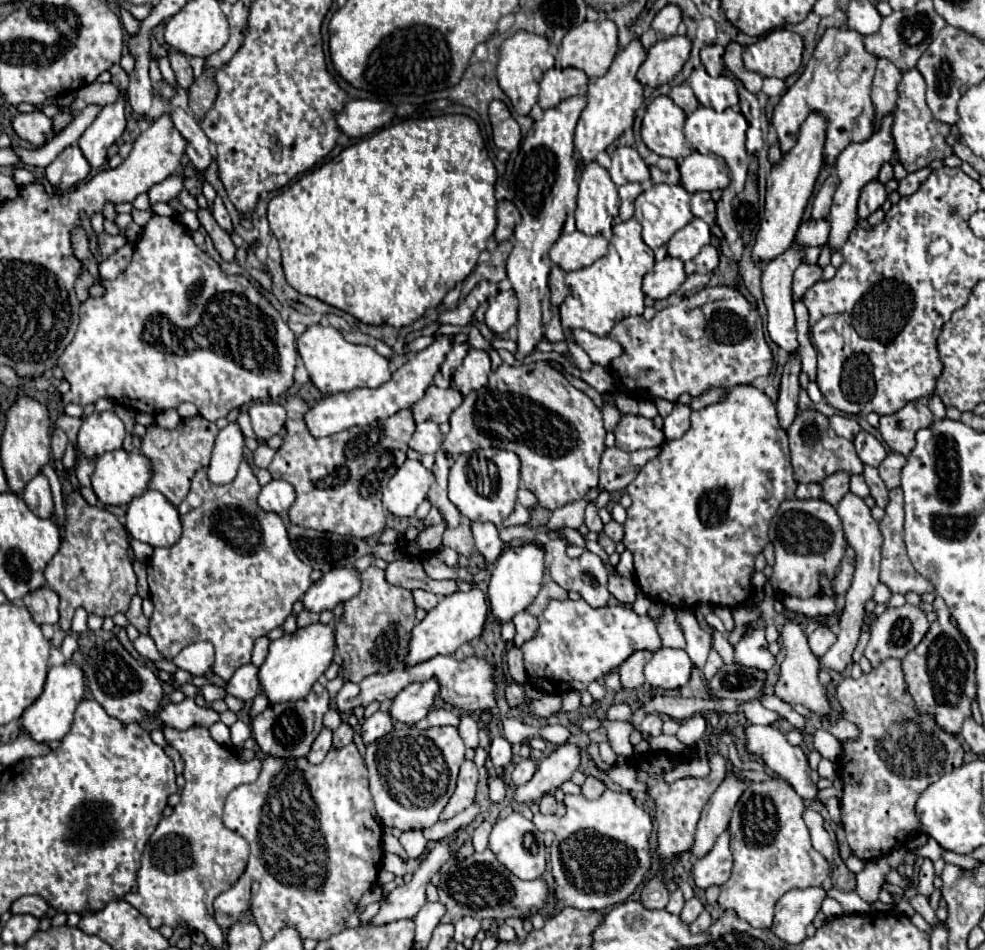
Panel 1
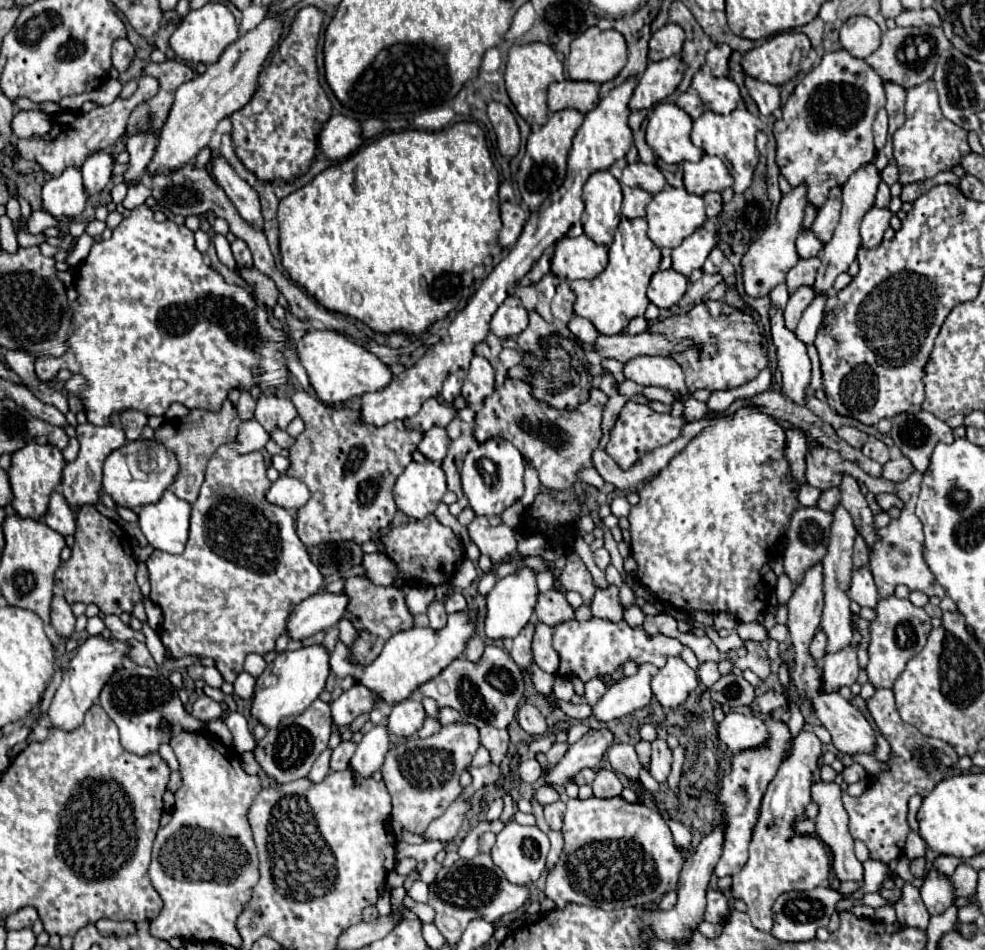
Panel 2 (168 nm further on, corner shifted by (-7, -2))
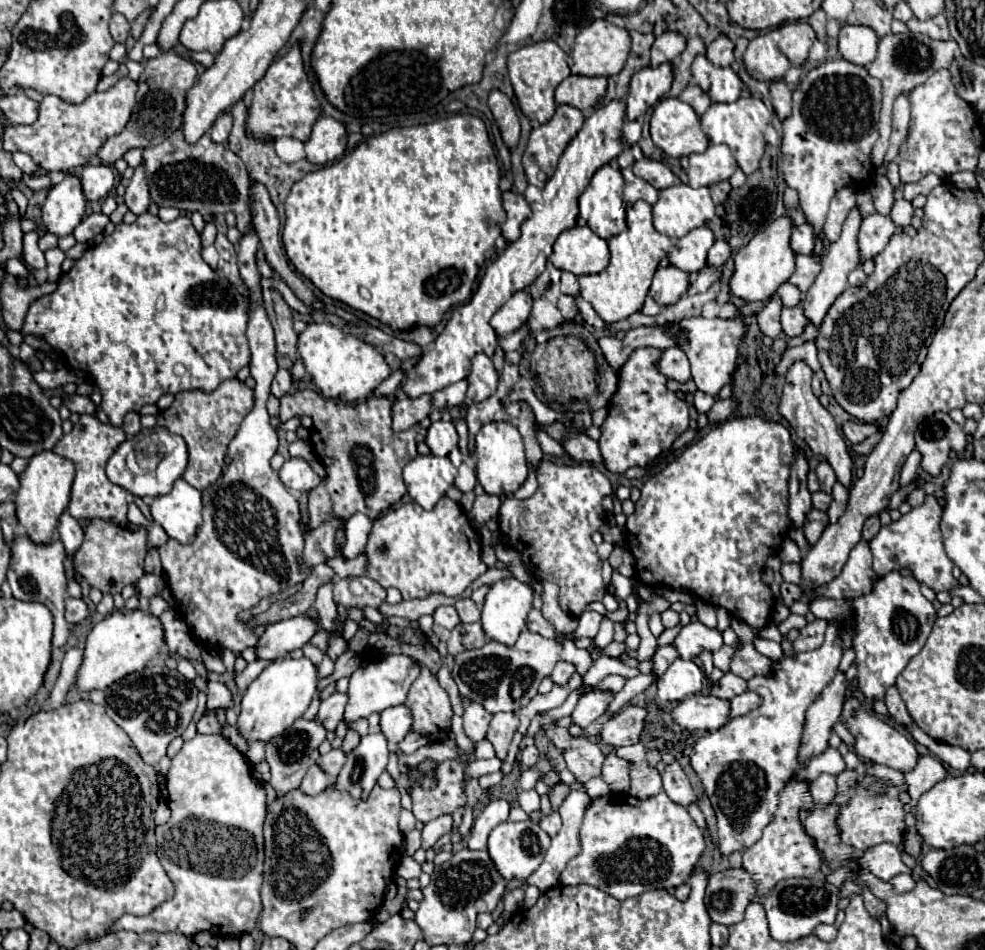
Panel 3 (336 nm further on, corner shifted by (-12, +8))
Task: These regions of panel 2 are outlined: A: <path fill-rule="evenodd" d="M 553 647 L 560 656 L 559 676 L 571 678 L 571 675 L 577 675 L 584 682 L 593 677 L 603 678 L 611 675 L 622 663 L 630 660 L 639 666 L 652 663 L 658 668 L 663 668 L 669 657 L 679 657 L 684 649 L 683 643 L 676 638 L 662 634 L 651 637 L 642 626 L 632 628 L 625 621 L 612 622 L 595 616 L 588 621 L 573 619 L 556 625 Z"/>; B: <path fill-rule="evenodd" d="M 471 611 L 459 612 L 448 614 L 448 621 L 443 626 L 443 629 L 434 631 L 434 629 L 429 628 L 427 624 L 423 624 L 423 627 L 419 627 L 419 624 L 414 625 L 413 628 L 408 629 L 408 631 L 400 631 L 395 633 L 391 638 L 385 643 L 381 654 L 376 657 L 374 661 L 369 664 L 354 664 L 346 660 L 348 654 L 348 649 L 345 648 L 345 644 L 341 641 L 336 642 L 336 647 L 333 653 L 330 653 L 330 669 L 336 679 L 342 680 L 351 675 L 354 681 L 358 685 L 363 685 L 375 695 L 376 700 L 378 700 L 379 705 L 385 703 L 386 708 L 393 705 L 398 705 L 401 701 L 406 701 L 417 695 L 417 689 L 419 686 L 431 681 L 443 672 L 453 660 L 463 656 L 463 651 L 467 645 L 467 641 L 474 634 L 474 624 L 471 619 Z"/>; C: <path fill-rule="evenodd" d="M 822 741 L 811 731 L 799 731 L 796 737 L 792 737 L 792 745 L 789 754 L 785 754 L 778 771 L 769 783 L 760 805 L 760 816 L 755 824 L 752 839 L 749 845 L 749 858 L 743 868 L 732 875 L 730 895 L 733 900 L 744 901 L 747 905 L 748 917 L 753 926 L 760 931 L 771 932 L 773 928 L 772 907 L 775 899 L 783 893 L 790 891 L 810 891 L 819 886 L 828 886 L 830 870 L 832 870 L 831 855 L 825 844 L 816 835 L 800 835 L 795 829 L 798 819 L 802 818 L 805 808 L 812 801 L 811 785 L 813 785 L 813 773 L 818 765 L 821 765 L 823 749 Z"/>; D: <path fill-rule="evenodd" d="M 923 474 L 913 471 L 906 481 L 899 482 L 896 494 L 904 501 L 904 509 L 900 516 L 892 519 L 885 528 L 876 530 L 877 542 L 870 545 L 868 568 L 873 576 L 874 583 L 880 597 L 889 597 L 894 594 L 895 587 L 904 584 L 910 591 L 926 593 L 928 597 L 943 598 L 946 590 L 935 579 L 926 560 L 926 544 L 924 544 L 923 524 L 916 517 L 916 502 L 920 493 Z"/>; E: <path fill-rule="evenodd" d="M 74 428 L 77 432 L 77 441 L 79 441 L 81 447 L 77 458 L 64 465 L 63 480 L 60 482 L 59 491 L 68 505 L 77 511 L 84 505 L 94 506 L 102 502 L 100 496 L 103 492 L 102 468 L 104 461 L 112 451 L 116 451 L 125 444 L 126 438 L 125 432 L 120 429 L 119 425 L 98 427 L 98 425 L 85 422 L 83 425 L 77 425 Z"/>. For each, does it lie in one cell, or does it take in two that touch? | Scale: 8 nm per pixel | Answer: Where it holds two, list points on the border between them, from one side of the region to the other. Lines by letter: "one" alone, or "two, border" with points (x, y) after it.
A: one
B: one
C: one
D: one
E: one

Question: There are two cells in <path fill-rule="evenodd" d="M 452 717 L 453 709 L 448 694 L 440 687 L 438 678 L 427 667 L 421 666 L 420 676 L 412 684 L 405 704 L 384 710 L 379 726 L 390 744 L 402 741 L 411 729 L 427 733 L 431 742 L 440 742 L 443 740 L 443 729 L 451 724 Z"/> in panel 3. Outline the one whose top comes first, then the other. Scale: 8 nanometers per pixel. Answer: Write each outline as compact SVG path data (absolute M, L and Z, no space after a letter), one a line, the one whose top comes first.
M421 666L405 705L412 711L411 729L427 733L431 742L443 740L443 729L451 724L453 709L448 694L427 667Z
M405 704L388 707L380 718L379 726L390 744L402 741L413 725L412 711Z

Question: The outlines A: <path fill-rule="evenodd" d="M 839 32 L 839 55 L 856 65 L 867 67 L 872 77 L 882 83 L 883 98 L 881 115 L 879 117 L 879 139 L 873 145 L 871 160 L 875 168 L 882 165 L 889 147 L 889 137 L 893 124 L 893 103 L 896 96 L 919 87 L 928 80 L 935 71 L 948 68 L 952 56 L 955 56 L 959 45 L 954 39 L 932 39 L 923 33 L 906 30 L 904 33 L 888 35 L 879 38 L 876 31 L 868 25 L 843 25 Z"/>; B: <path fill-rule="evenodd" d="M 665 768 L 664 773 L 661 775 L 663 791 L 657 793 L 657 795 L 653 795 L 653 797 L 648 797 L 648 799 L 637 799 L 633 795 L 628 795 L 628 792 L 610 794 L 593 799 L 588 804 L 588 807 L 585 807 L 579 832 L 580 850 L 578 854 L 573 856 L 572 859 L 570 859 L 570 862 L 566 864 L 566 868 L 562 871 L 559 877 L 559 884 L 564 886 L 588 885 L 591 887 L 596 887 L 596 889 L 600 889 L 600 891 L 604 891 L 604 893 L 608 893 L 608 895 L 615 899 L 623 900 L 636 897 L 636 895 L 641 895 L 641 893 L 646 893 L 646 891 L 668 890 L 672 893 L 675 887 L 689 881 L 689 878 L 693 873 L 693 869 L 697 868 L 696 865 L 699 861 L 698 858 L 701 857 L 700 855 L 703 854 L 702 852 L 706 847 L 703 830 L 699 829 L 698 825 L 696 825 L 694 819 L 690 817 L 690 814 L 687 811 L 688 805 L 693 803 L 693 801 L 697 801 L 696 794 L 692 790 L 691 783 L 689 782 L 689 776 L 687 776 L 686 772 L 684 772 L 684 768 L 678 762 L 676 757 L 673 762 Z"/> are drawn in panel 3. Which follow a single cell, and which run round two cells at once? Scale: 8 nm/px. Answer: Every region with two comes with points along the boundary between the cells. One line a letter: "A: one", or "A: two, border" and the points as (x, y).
A: two, border (879, 38), (875, 56), (867, 66)
B: two, border (663, 791), (675, 801), (686, 808)

